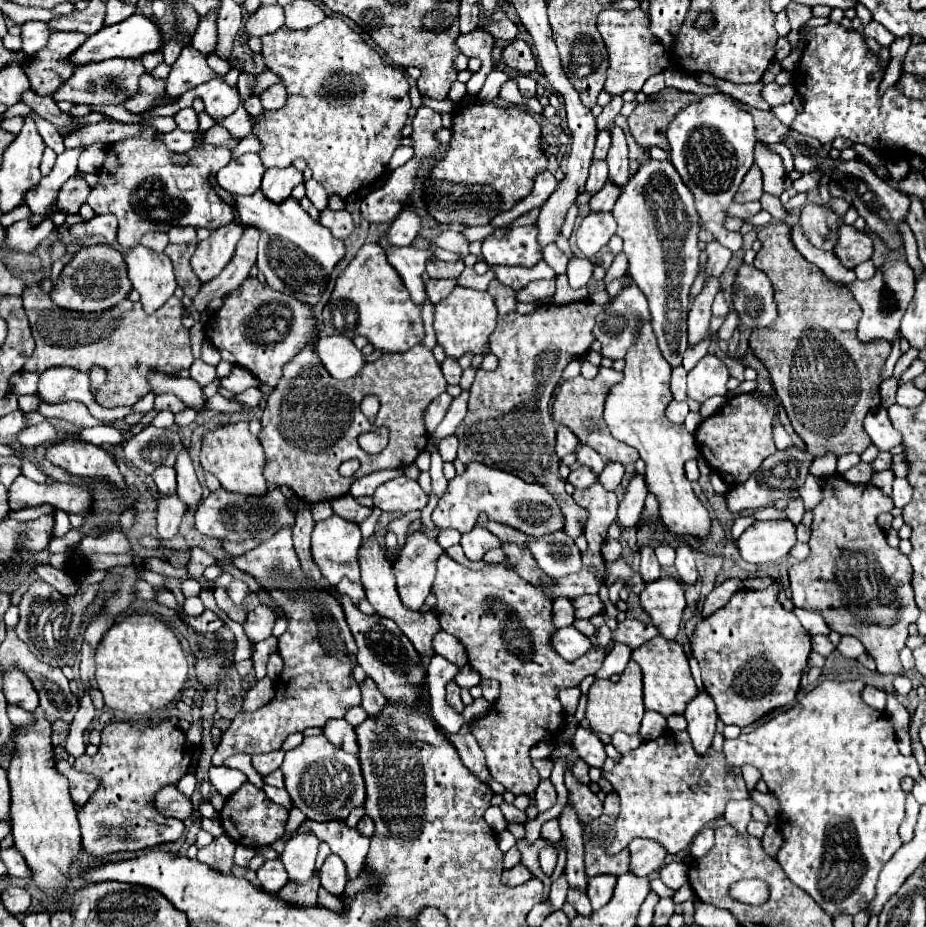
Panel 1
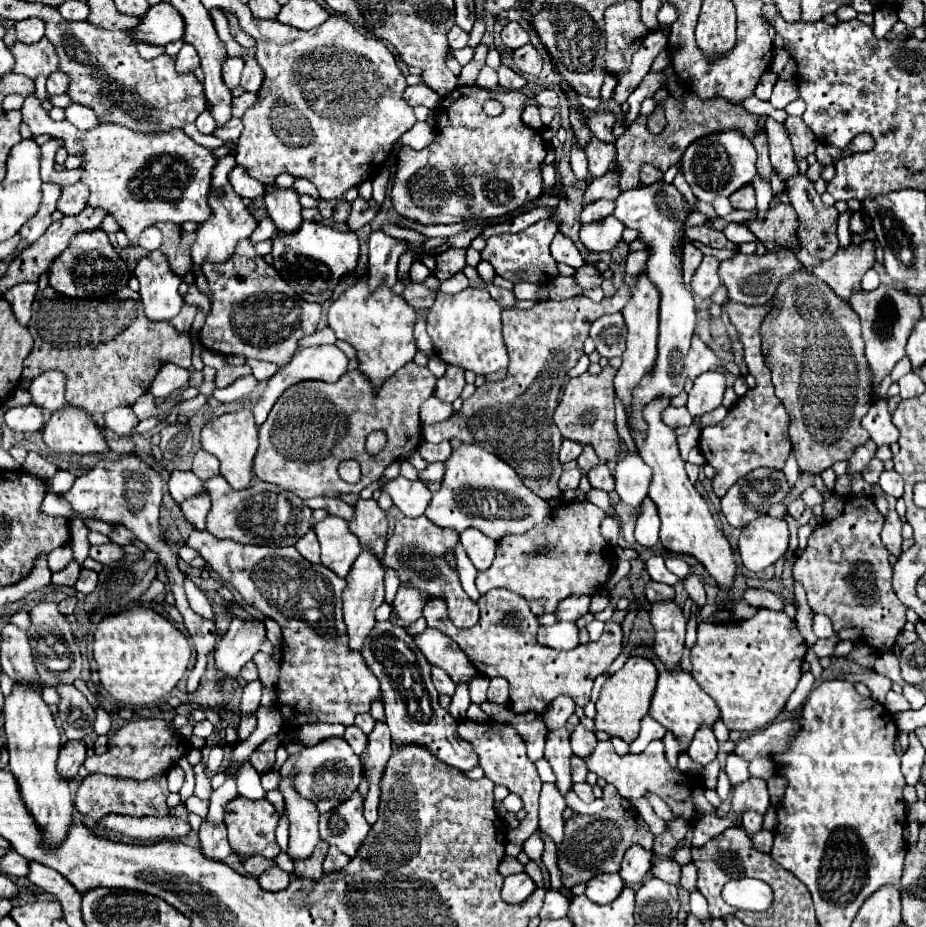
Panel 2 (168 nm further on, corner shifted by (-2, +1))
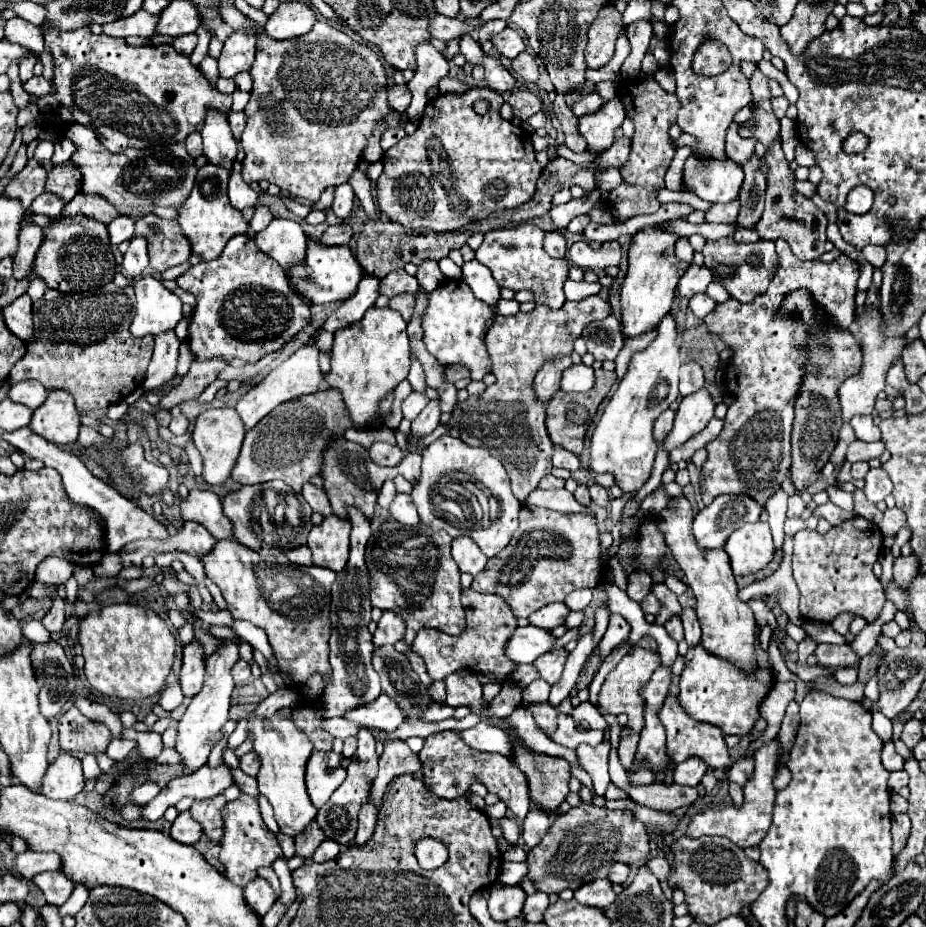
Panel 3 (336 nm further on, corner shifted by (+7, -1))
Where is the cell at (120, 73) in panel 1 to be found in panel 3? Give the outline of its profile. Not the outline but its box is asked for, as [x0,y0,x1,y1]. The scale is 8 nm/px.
[24,76,52,96]

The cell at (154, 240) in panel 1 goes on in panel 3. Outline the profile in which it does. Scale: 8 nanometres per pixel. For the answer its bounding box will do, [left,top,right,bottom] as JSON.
[124,238,148,278]

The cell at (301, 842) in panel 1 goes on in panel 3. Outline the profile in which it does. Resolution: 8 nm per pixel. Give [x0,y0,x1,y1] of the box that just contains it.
[248,714,316,836]

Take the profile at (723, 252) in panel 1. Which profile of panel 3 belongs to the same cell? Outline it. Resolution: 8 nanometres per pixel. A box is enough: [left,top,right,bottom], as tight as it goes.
[678,264,712,298]

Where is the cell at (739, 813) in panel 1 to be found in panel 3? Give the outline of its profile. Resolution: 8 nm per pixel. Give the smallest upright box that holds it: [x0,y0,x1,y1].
[726,758,754,788]

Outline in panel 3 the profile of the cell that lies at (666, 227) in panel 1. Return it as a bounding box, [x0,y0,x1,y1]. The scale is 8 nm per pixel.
[590,314,678,494]

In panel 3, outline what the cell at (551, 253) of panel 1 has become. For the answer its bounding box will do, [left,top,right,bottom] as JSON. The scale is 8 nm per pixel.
[544,232,566,258]

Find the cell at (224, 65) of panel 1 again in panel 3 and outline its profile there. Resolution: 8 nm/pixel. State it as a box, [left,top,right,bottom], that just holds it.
[218,30,254,78]

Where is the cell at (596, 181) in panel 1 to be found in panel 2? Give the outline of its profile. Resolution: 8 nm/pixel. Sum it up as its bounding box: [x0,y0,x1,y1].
[585,136,615,178]

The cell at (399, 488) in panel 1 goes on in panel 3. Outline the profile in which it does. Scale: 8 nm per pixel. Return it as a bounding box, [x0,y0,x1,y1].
[390,494,418,526]

